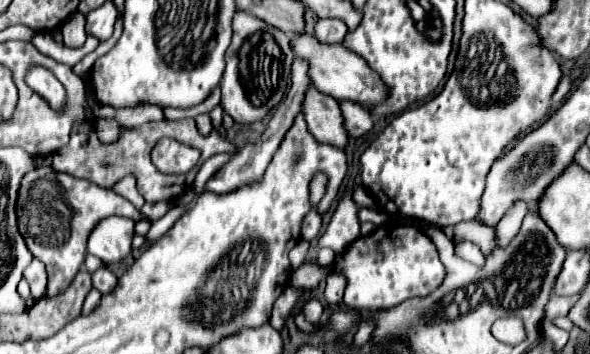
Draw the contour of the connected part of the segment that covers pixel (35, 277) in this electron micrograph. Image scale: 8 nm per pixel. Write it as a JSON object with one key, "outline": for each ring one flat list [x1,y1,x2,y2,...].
{"outline":[[37,259,31,261,31,265,25,269,25,275,23,275,29,285,31,285,31,295,35,295,37,299,41,297,41,293,45,295,43,291,43,285,47,285,47,271,45,271,45,265]]}

